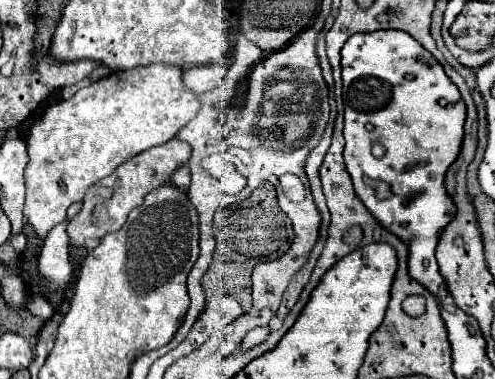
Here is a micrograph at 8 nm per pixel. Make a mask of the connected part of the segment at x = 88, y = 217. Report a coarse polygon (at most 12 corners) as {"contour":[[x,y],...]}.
{"contour":[[180,139],[138,153],[84,195],[70,243],[118,231],[190,157]]}

